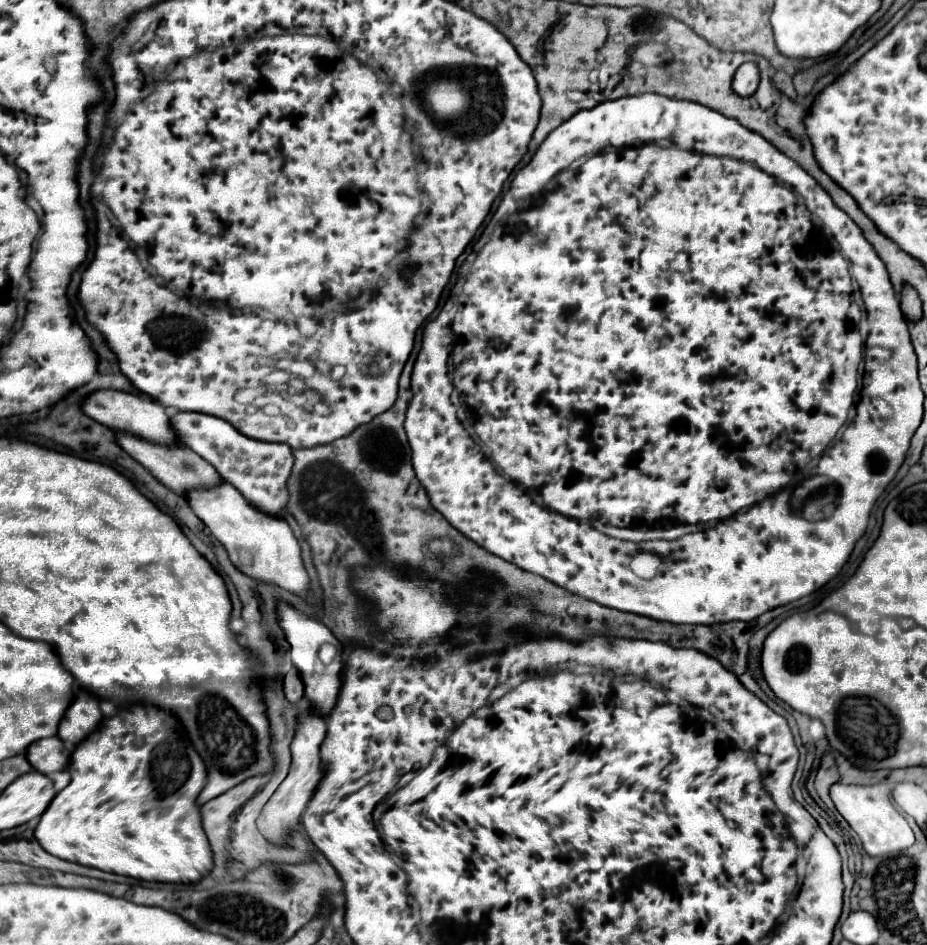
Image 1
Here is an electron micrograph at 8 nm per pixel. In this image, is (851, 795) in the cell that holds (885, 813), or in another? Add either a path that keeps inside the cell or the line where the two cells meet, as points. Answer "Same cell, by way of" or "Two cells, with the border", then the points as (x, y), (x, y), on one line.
Same cell, by way of (865, 808)

